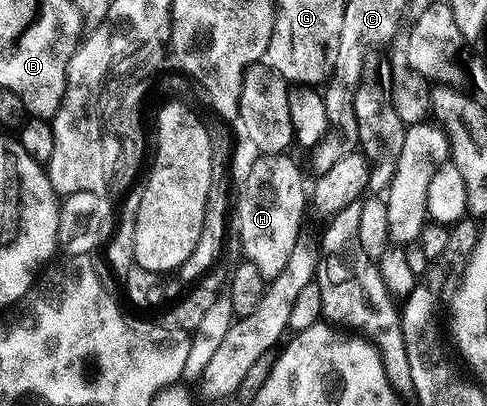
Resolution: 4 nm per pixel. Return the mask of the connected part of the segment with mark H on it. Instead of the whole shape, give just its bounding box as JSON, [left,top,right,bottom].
[238,154,308,280]

